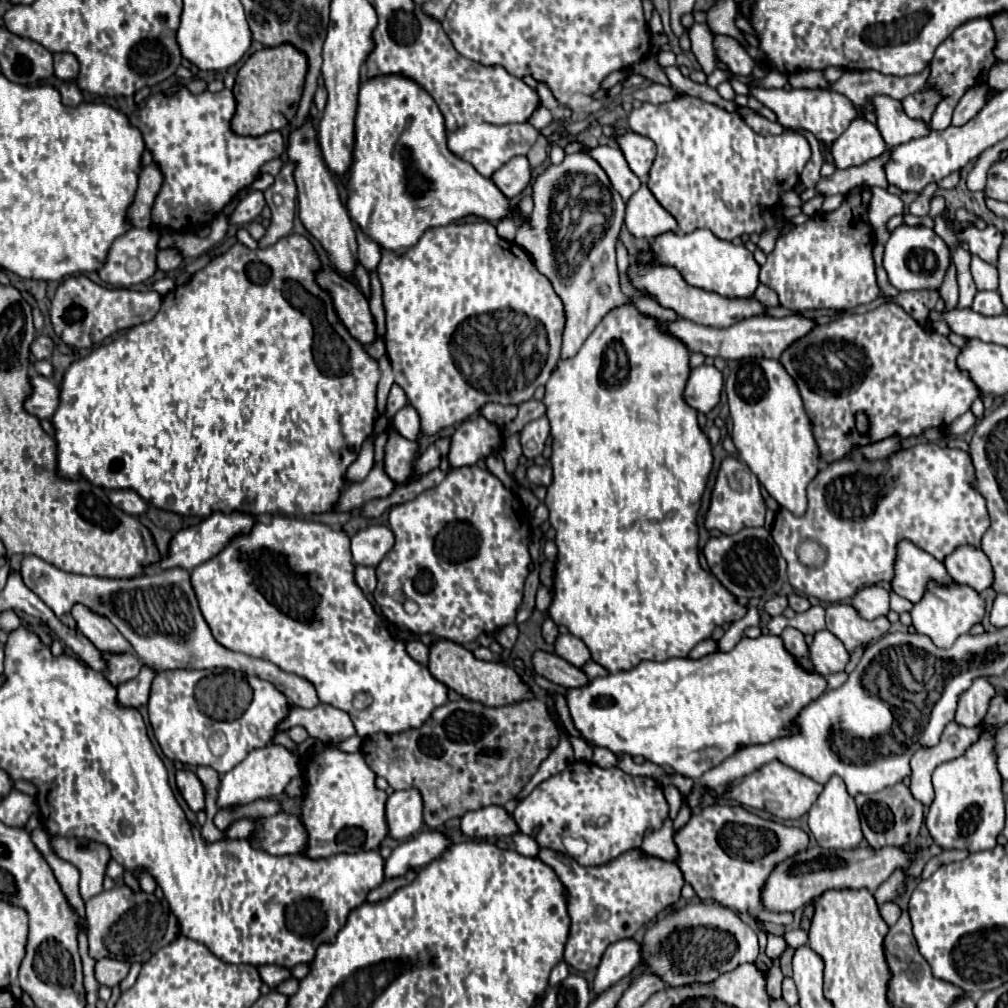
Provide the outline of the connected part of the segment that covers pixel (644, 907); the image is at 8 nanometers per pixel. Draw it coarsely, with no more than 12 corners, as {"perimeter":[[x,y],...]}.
{"perimeter":[[545,847],[569,893],[563,959],[597,967],[677,903],[675,863],[629,849],[599,867]]}

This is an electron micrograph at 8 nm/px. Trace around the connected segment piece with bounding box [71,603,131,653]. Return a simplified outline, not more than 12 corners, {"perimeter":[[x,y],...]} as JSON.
{"perimeter":[[75,603],[77,629],[99,651],[129,651],[107,617]]}

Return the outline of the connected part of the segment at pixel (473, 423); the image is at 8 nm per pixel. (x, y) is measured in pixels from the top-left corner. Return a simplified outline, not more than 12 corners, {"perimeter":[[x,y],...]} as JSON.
{"perimeter":[[473,415],[451,435],[451,467],[475,465],[501,429]]}

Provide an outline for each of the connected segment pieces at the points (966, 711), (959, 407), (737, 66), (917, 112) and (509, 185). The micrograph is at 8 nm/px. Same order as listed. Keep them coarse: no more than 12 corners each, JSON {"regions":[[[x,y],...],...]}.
{"regions":[[[985,677],[959,695],[955,721],[975,727],[995,693]],[[881,305],[779,361],[821,461],[943,429],[979,393],[947,337]],[[715,35],[717,57],[731,73],[749,75],[753,59],[737,39]],[[925,83],[905,97],[907,117],[929,123],[943,95]],[[513,157],[491,175],[505,197],[531,181],[527,157]]]}

